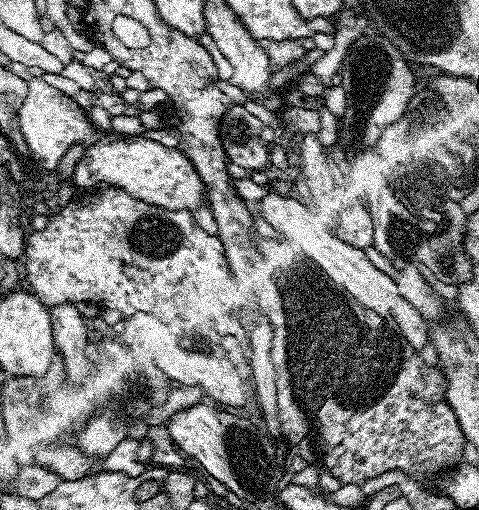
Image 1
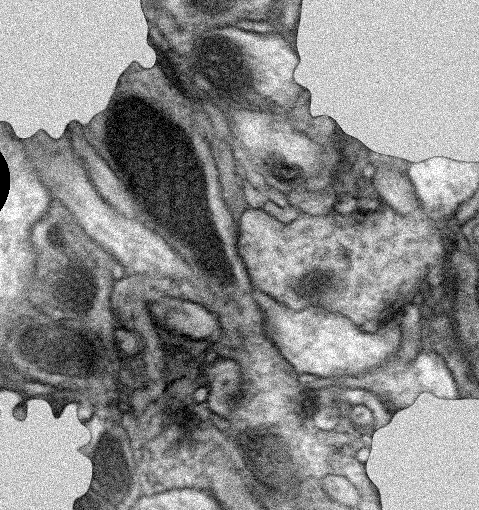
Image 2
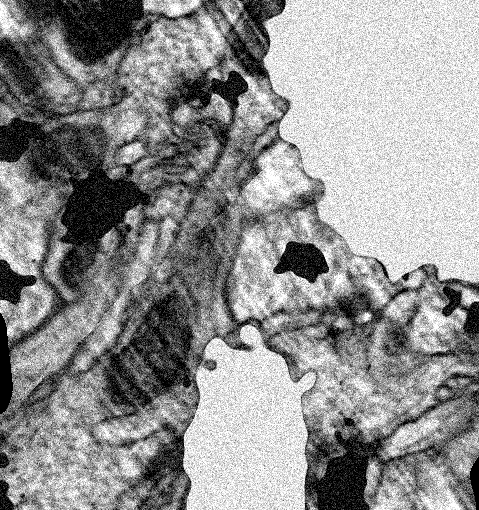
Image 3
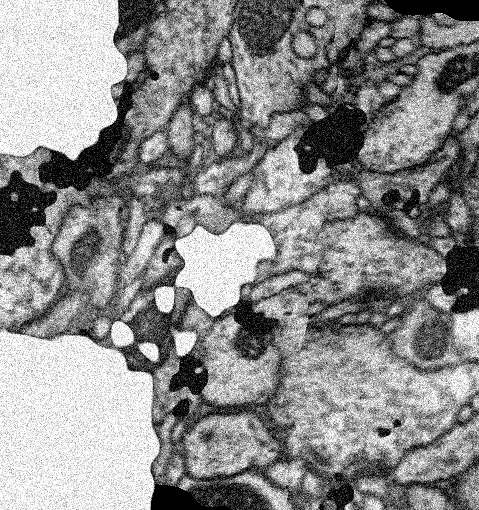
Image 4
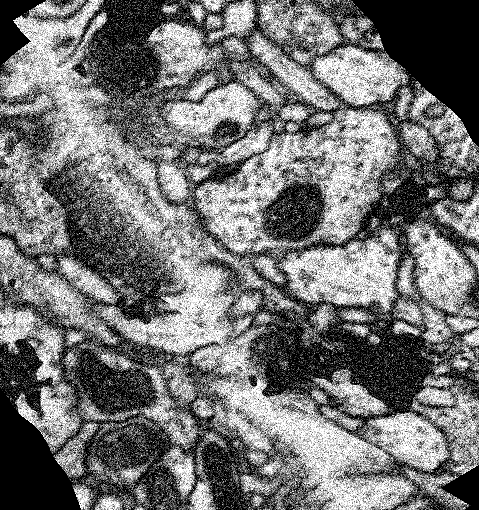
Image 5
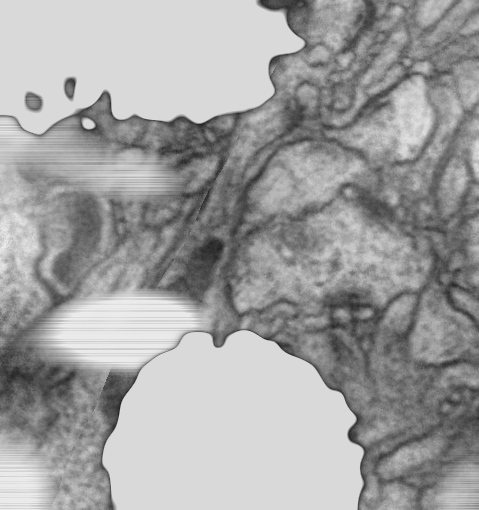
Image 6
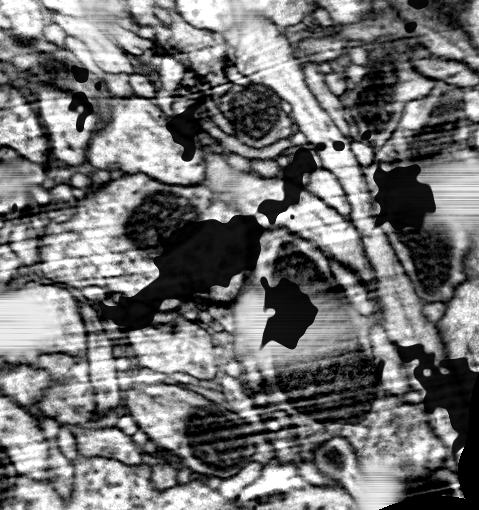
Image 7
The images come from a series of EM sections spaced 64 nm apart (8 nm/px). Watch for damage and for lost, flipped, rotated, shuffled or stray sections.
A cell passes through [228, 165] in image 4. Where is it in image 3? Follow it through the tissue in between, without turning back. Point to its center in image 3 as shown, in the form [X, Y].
[165, 175]

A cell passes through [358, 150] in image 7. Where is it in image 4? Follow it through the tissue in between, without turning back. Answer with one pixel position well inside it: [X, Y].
[154, 148]

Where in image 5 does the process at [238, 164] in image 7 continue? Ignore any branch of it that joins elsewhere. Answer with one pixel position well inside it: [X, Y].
[249, 301]

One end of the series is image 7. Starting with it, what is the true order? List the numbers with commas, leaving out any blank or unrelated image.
7, 5, 1, 2, 6, 3, 4

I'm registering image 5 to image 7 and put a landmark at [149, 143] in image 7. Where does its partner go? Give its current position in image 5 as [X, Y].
[358, 281]

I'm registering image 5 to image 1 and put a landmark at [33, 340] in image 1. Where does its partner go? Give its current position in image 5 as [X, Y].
[346, 76]

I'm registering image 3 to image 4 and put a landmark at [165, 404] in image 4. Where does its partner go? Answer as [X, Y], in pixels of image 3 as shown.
[170, 421]

